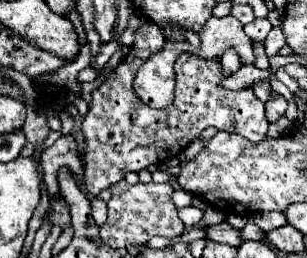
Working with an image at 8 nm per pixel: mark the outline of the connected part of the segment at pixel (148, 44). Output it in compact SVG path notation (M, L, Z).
M152 21L140 25L134 31L134 37L136 39L128 57L124 57L122 63L110 73L110 77L92 93L90 111L82 121L82 133L86 139L84 183L90 195L96 197L102 189L108 189L110 185L124 179L128 171L140 171L148 165L160 165L162 161L176 157L206 127L238 133L252 143L264 139L268 129L264 103L256 99L252 87L240 91L222 89L218 85L224 79L220 59L206 61L182 53L174 63L176 97L172 107L150 109L144 105L132 89L132 79L148 55L163 48L166 39L161 28Z

